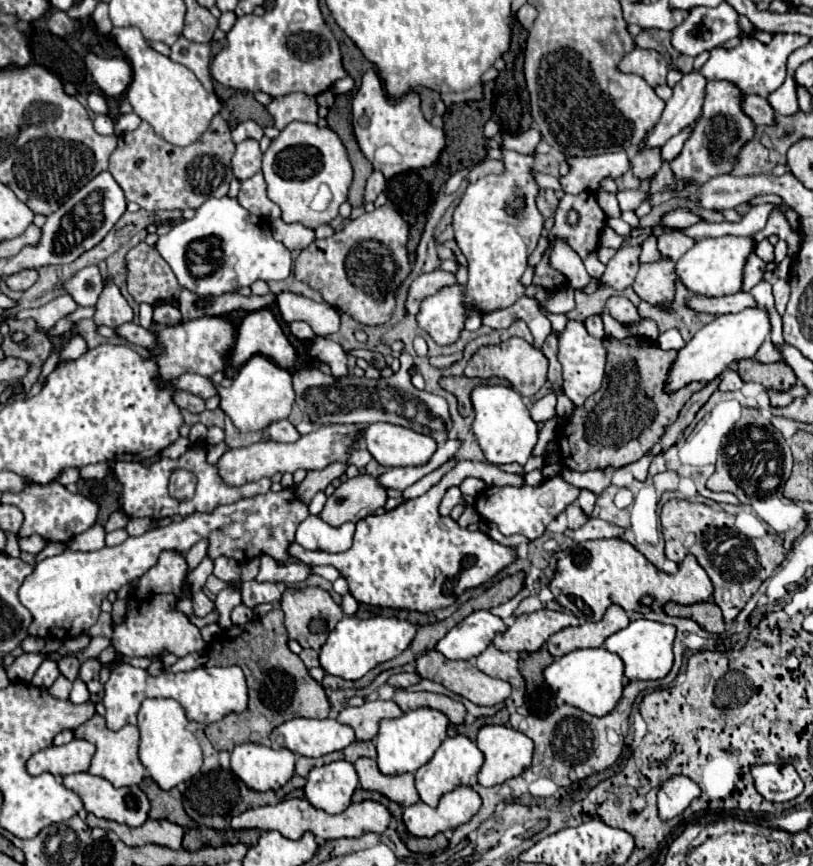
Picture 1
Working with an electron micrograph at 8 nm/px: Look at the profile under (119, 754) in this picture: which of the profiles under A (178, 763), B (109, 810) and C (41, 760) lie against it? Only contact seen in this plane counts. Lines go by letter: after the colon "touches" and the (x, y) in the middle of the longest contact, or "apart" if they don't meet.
A: touches (138, 753)
B: touches (110, 781)
C: touches (92, 744)

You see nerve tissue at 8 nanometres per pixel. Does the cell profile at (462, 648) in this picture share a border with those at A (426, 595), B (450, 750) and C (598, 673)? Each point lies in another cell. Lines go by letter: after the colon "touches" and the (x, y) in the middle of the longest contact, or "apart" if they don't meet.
A: apart
B: apart
C: apart

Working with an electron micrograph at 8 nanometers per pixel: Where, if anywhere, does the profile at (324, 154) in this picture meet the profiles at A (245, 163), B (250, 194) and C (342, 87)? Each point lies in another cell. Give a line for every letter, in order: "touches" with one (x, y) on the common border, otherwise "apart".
A: touches (262, 162)
B: touches (268, 196)
C: apart

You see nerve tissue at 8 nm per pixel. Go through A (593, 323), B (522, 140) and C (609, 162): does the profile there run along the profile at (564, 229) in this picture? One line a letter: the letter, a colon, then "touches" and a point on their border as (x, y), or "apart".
A: apart
B: apart
C: touches (579, 192)

